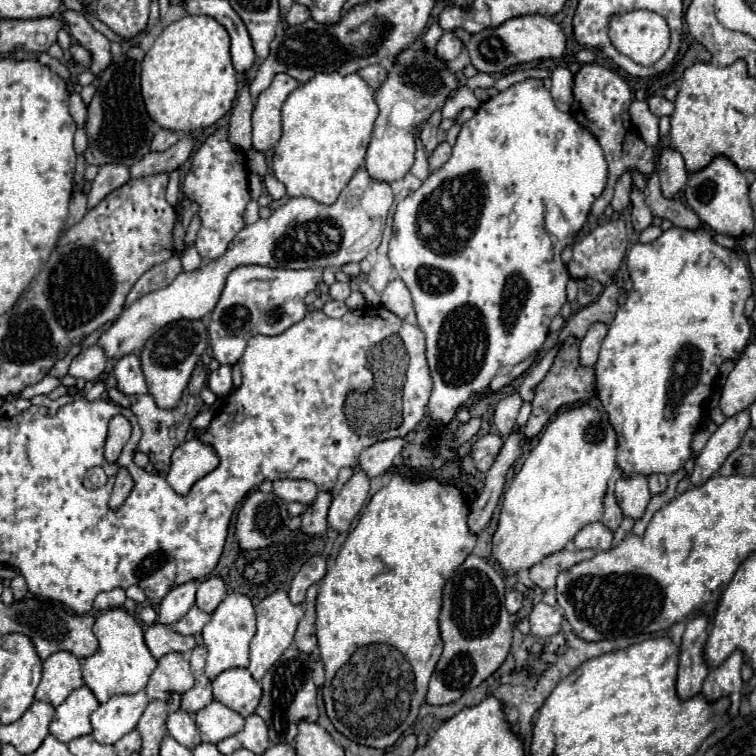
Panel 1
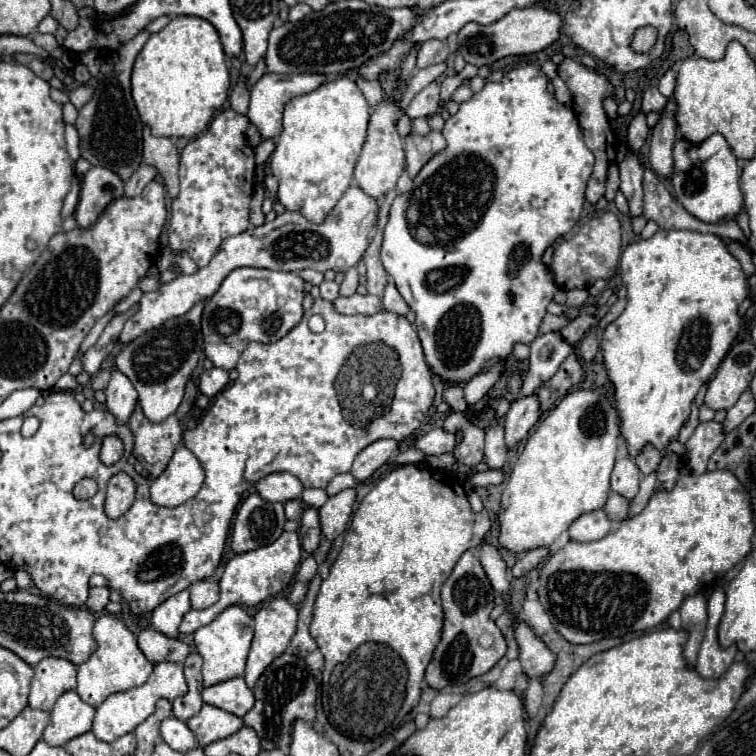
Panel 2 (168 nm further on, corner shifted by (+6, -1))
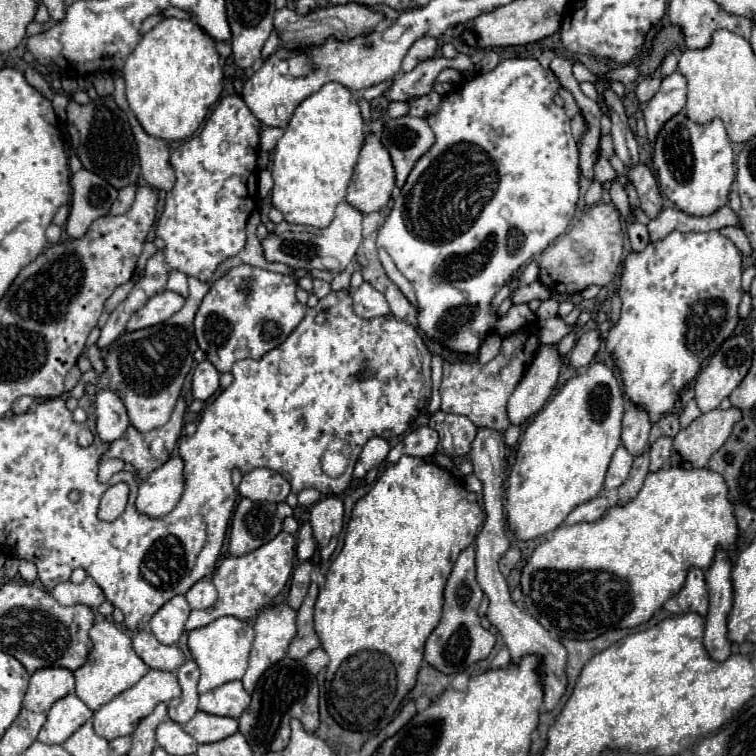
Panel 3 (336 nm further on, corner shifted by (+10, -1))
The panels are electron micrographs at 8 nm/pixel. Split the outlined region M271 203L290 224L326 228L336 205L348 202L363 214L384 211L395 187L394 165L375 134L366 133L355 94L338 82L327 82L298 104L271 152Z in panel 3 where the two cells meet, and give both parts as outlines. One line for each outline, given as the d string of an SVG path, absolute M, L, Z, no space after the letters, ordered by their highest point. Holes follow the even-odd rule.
M327 82L318 92L298 104L292 119L271 152L273 187L271 203L290 224L326 228L332 222L336 205L346 201L347 188L365 141L366 123L355 94L338 82Z
M372 132L365 136L364 144L359 153L352 179L347 188L346 201L363 214L374 211L384 211L391 199L392 189L395 187L394 165L386 147L383 147L379 136Z

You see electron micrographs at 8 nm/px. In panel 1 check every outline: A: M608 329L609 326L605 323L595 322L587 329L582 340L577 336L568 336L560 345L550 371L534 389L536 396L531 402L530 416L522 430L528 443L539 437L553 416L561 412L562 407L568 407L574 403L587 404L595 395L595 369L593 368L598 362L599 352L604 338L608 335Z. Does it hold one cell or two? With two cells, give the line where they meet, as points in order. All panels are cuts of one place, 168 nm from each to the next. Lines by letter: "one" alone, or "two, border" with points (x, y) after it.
A: two, border (581, 340), (578, 345), (578, 361), (584, 366), (593, 367)

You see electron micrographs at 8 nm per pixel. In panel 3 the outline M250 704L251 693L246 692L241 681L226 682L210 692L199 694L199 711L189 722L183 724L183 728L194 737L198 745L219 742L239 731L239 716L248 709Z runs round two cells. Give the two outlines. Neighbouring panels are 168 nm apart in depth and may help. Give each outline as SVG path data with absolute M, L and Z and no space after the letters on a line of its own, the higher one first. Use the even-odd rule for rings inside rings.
M239 680L226 682L218 688L199 694L198 708L201 712L216 716L229 716L239 719L251 704L251 693L246 692Z
M198 711L189 722L183 724L184 730L200 744L219 742L239 731L239 722L229 716L216 716Z

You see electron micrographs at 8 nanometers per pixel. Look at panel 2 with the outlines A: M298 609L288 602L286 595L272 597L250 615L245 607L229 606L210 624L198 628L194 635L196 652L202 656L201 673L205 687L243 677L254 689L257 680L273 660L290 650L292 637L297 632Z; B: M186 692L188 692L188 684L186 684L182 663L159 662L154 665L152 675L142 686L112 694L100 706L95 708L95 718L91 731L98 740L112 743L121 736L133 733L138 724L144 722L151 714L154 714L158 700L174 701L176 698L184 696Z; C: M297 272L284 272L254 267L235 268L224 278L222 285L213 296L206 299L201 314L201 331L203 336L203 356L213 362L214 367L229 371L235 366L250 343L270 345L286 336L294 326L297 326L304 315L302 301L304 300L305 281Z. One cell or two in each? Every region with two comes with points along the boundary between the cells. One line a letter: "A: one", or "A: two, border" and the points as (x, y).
A: two, border (253, 615), (254, 633), (250, 642), (243, 677)
B: one
C: one

